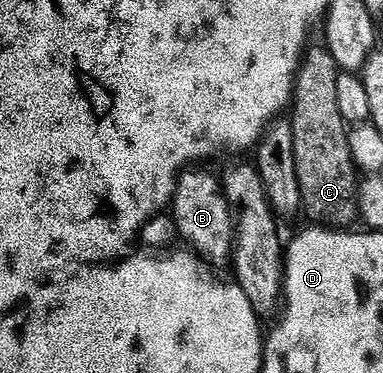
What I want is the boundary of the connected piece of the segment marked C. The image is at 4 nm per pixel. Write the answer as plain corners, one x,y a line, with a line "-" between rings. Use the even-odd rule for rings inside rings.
311,47
303,57
303,62
295,77
294,96
292,99
292,116
290,126
293,136
293,155
295,157
296,178
300,185
303,215
307,215
311,223
332,228
350,228
359,219
358,170
354,164
349,148
348,126
340,116
337,103
336,80
340,71
335,58
325,47

